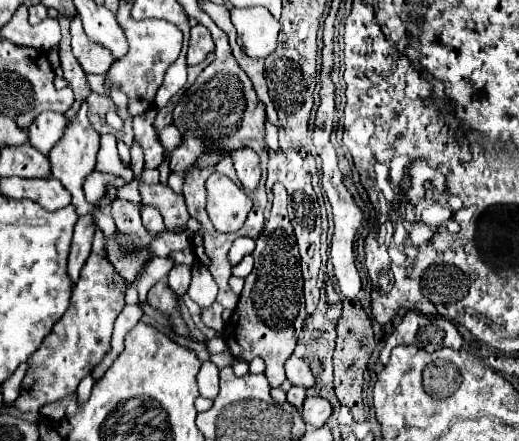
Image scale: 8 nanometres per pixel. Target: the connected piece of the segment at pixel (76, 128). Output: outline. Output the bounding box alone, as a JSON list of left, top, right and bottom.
[49,101,117,236]

